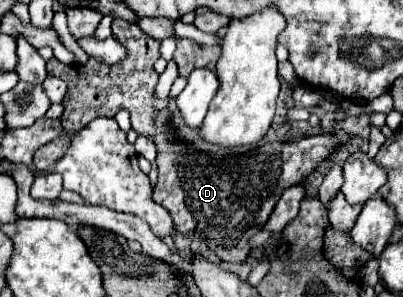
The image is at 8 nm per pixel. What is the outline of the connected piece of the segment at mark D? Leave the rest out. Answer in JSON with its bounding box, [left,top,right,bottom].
[34,18,348,262]

